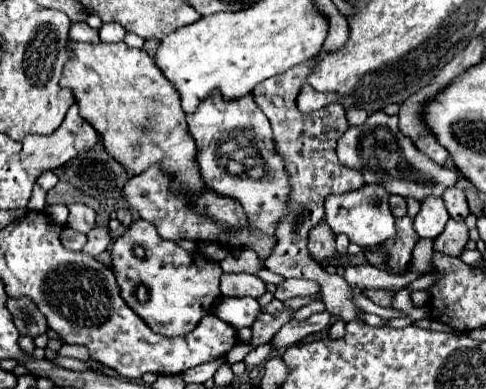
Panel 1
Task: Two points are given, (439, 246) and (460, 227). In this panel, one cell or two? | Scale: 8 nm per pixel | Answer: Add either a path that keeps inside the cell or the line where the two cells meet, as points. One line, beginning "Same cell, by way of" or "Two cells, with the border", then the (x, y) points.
Same cell, by way of (440, 242)

